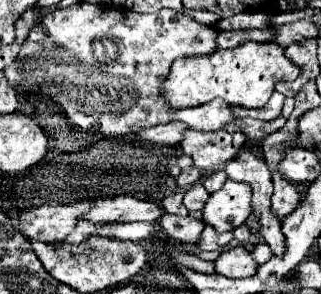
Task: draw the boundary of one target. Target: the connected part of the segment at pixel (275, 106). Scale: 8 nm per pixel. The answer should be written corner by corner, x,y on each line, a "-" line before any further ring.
274,91
270,101
262,109
246,109
246,107
234,107
234,105
230,109
236,117
254,117
254,119
262,119
262,121
272,121
280,115
282,103
284,103
284,95

